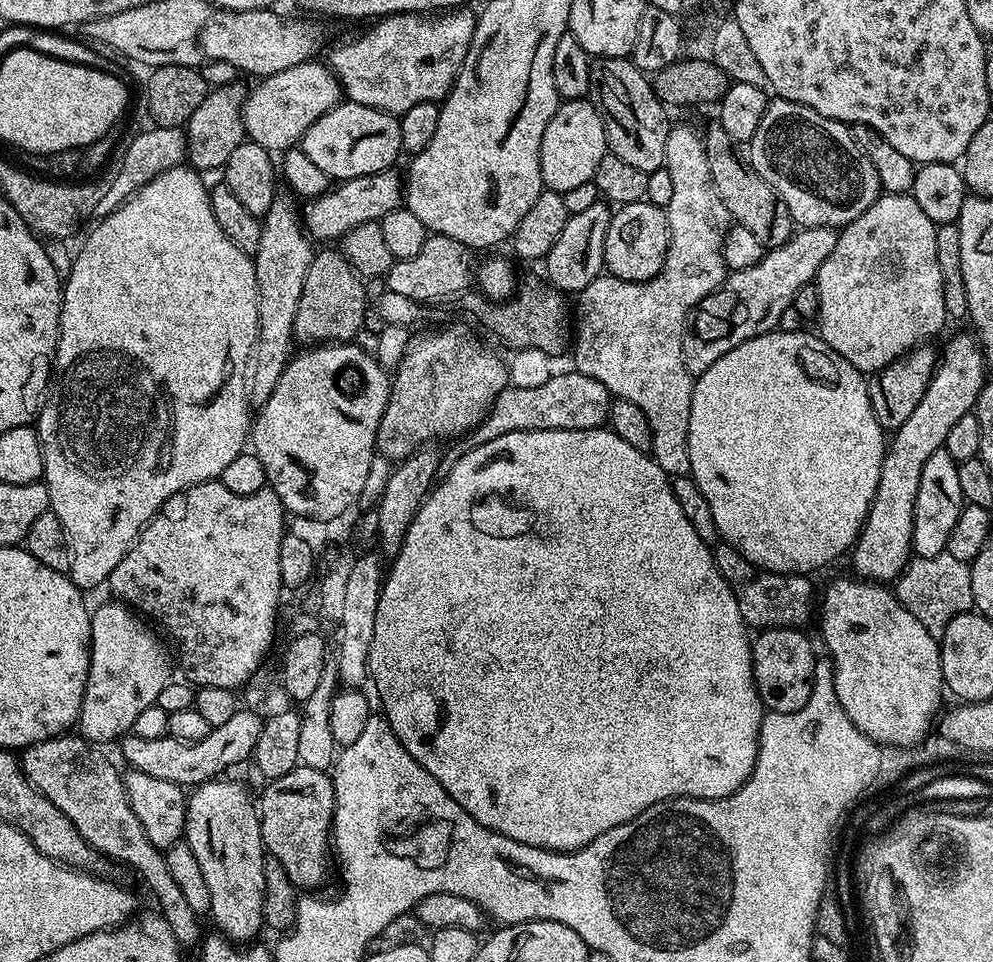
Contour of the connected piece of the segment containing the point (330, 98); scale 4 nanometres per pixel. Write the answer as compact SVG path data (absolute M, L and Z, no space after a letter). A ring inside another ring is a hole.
M309 62L290 66L290 70L282 70L273 76L263 77L256 89L247 93L244 102L244 131L247 139L253 140L258 146L262 146L267 152L283 154L290 148L295 148L303 141L306 130L322 118L331 108L335 108L342 100L340 80L327 63Z

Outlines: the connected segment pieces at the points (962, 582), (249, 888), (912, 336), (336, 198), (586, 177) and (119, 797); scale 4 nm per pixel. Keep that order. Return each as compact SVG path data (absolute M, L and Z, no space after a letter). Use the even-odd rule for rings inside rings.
M947 550L934 558L916 556L909 559L908 565L900 573L894 584L896 599L926 630L937 638L944 635L946 626L960 612L973 611L972 568L969 561L954 558Z
M228 779L210 780L197 785L189 793L182 840L190 846L190 850L194 850L194 858L198 858L198 866L202 866L202 875L210 889L210 919L229 940L252 942L259 937L256 935L260 928L265 927L266 878L262 874L262 866L266 849L253 797L251 800L242 785Z
M881 194L861 216L854 218L854 222L845 224L839 229L840 237L834 246L834 251L830 254L830 258L826 258L826 262L822 262L814 281L818 290L818 314L816 315L818 325L820 324L818 335L828 343L830 350L842 354L842 358L846 358L846 362L850 362L850 366L854 366L859 372L865 374L883 372L886 365L896 363L901 356L905 356L913 348L931 341L933 339L931 336L936 336L943 330L944 320L949 319L946 306L942 302L942 270L938 270L938 249L934 247L937 227L935 222L926 218L926 213L918 207L918 202L914 202L911 194Z
M391 168L379 171L378 174L360 175L358 178L339 181L329 187L315 200L307 201L302 208L302 223L304 231L313 241L339 241L354 226L366 222L378 222L390 211L403 205L403 177ZM305 207L305 208L304 208Z
M591 100L563 101L554 118L550 118L546 134L542 134L540 169L545 189L562 194L566 190L574 190L574 186L593 183L599 163L608 153L604 123Z
M65 734L46 739L23 749L20 756L24 776L58 810L73 822L78 834L86 838L92 848L100 851L109 861L129 864L148 883L154 899L160 903L159 911L170 926L174 938L181 946L199 945L202 939L198 913L186 906L186 898L178 882L170 875L165 853L152 845L142 830L138 816L130 806L123 775L95 745L78 734Z

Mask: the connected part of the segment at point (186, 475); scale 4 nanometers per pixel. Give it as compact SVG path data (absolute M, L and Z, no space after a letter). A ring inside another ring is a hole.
M191 166L171 168L139 188L130 199L108 213L89 234L75 253L72 268L63 281L64 301L60 307L60 337L56 343L54 383L47 393L38 417L40 445L44 451L43 483L48 485L50 511L62 522L72 551L70 579L77 588L89 590L103 585L109 574L122 562L144 525L158 509L183 488L220 477L233 458L245 451L250 440L250 424L244 421L249 405L240 400L212 400L231 376L245 375L253 359L260 334L258 322L258 282L253 257L246 255L218 226L218 218L210 206L210 188L200 181L201 173Z

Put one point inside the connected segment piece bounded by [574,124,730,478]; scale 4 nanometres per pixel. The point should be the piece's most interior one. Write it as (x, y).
(627, 336)

